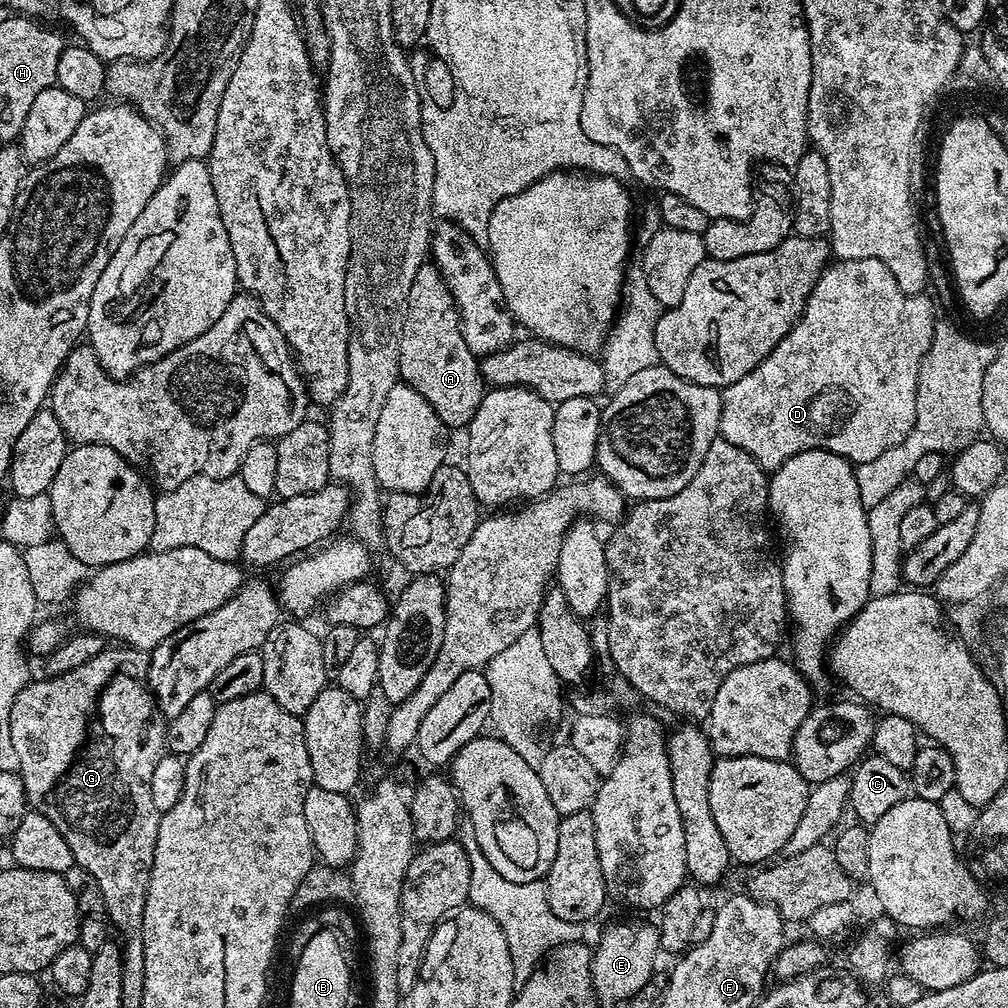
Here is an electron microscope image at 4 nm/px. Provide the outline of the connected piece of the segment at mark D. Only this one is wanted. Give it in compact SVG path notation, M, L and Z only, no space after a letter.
M854 258L853 260L836 260L829 263L824 273L818 278L798 322L786 334L786 338L782 338L782 342L778 342L778 346L774 346L774 350L770 350L768 357L753 372L746 374L746 378L742 378L729 388L723 389L720 398L722 402L720 436L734 442L734 446L746 450L765 470L780 468L782 462L786 462L786 458L790 458L802 450L814 450L815 448L830 450L834 454L852 461L853 465L857 466L871 462L890 447L897 446L910 434L911 427L914 426L919 367L922 366L922 362L930 350L938 323L936 312L926 297L927 295L924 294L911 296L904 292L902 286L898 286L894 274L890 274L886 262L882 262L878 258Z

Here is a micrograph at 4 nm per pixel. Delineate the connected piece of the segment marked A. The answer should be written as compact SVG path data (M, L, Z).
M426 262L418 270L418 274L414 274L408 305L404 307L404 325L400 335L400 380L416 390L433 407L434 413L448 430L467 429L468 423L474 418L478 406L484 400L486 385L480 372L480 360L470 350L470 346L466 346L454 298L442 274L431 262Z

